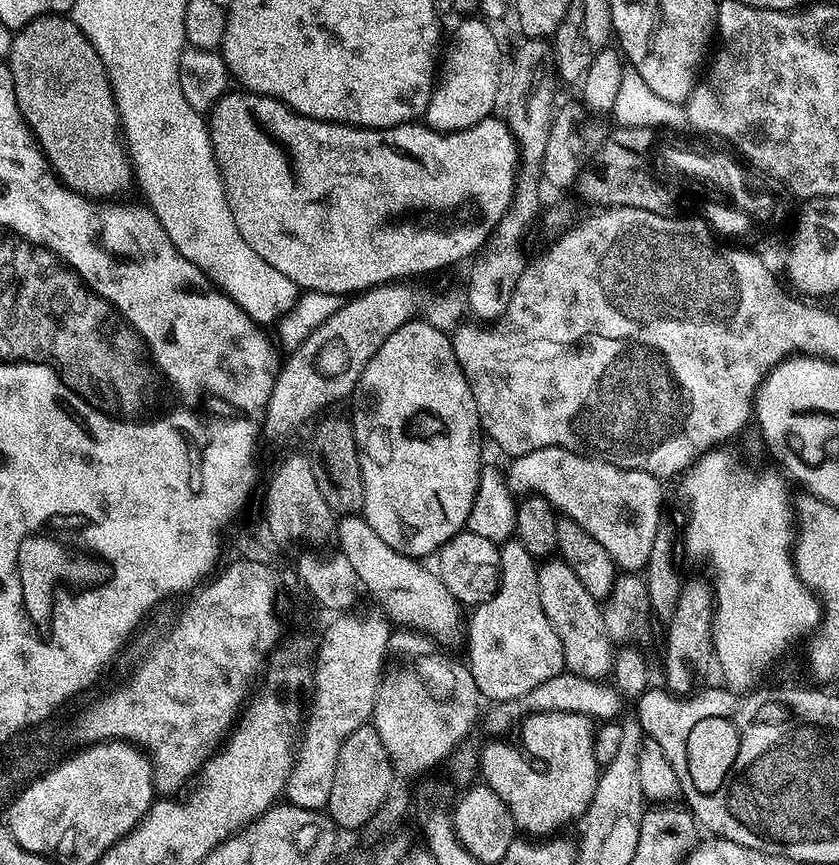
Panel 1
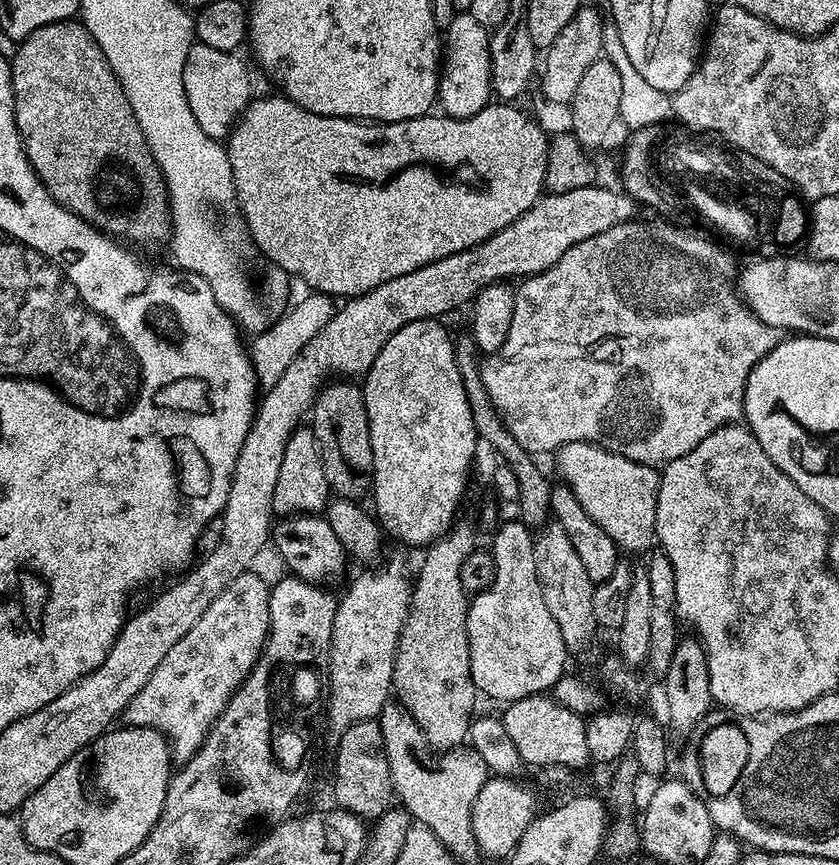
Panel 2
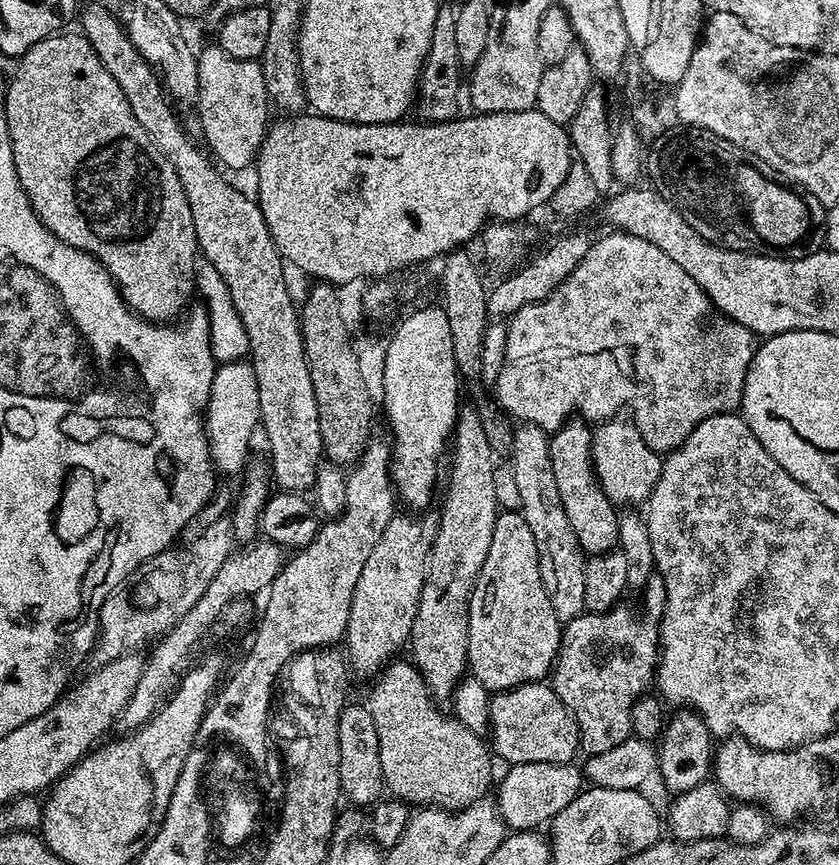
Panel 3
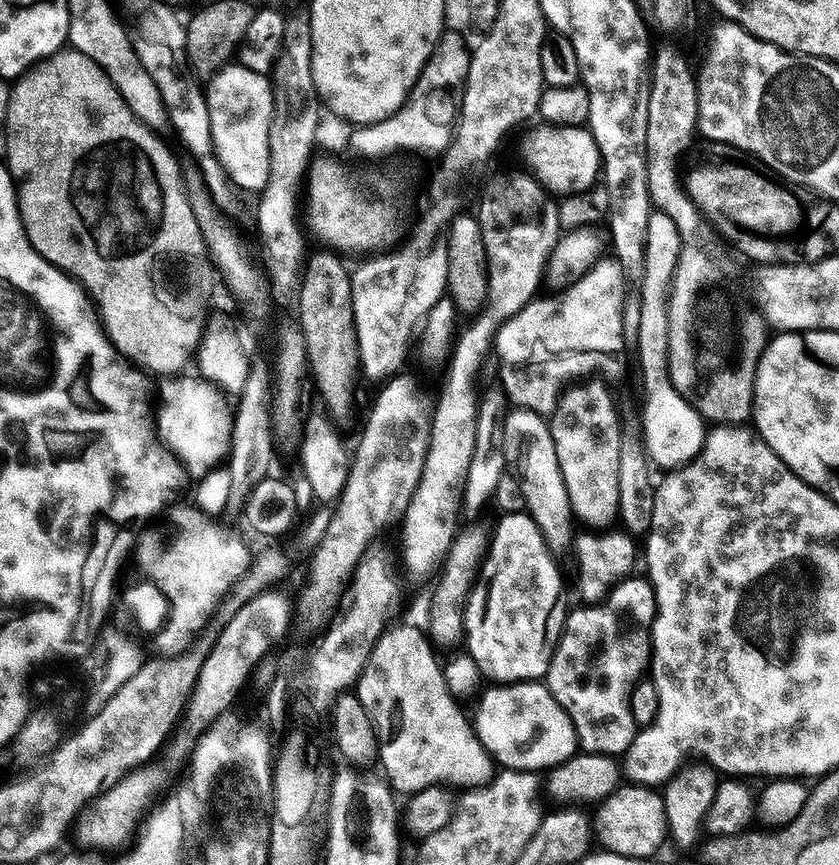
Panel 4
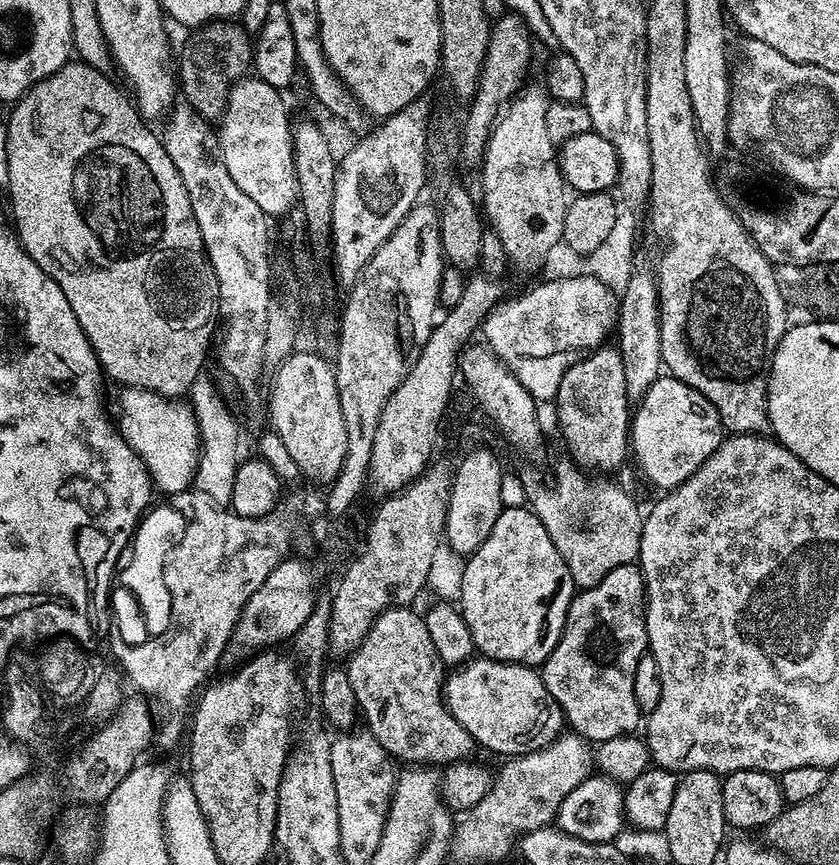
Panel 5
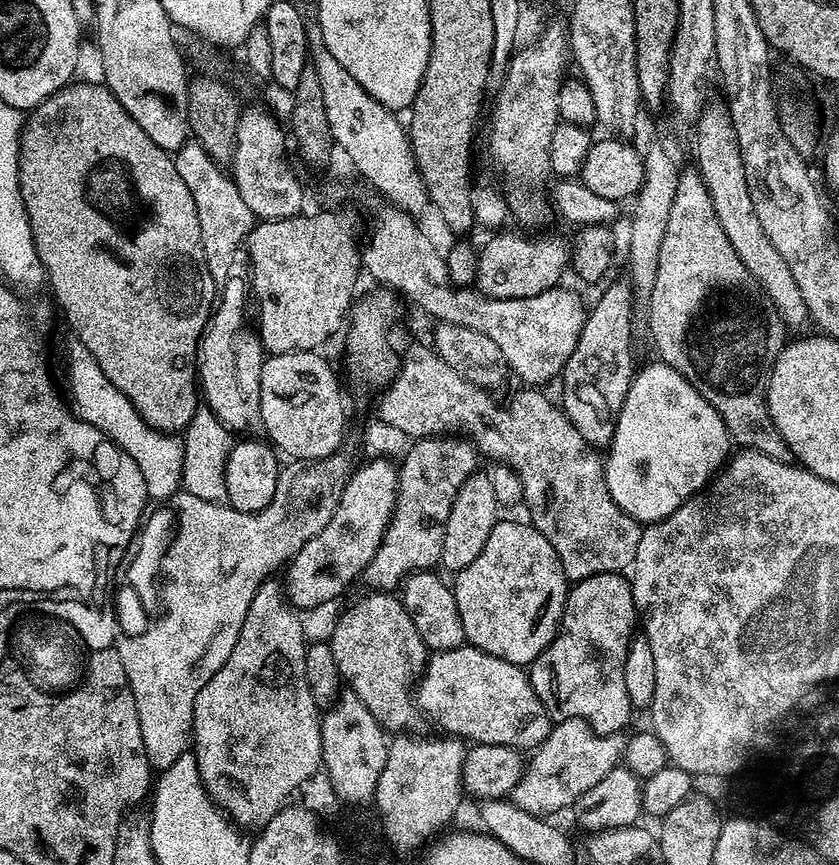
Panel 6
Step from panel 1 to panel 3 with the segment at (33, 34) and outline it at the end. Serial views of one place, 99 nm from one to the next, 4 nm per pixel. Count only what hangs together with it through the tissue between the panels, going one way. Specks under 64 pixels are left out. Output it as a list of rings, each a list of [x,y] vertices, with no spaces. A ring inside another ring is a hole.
[[[61,30],[42,38],[42,42],[34,42],[34,46],[30,46],[30,50],[26,50],[19,56],[15,61],[16,69],[12,72],[12,81],[8,84],[8,93],[2,100],[2,106],[6,110],[6,126],[18,182],[28,195],[28,201],[32,203],[37,218],[48,227],[49,232],[53,232],[63,244],[69,244],[83,252],[89,252],[99,262],[101,269],[115,280],[116,287],[120,290],[120,296],[137,316],[143,316],[144,319],[153,322],[175,321],[175,316],[181,315],[180,308],[187,309],[189,307],[188,299],[194,296],[196,282],[194,269],[198,264],[194,218],[190,218],[190,206],[186,202],[184,187],[168,157],[152,141],[150,134],[142,126],[142,122],[138,122],[138,118],[134,118],[134,110],[130,110],[130,102],[126,102],[126,94],[122,94],[118,82],[114,82],[114,78],[107,72],[106,66],[102,66],[98,54],[94,54],[94,46],[90,46],[88,39],[79,31],[68,31]]]

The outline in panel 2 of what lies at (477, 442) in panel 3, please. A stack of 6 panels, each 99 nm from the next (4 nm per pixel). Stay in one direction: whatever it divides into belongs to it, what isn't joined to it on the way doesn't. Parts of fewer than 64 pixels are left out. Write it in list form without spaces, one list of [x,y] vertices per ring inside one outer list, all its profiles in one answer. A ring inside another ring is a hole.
[[[453,527],[444,533],[427,549],[424,561],[420,564],[420,573],[414,576],[412,586],[412,603],[406,622],[399,634],[396,647],[392,688],[395,699],[404,710],[411,714],[421,730],[430,748],[437,751],[448,751],[459,747],[468,735],[469,726],[478,701],[476,684],[473,682],[469,660],[468,638],[468,593],[464,589],[460,575],[463,564],[477,547],[476,536],[468,528]]]

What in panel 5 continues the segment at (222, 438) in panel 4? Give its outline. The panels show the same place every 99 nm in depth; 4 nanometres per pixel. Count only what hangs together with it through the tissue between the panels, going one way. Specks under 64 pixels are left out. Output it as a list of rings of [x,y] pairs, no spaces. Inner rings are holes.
[[[129,388],[121,393],[118,431],[148,469],[155,491],[180,492],[189,487],[196,473],[198,455],[196,418],[191,407],[179,399],[165,398],[145,388]]]

